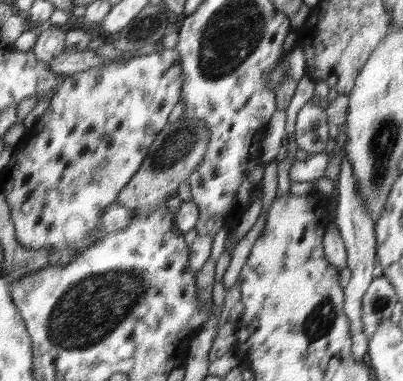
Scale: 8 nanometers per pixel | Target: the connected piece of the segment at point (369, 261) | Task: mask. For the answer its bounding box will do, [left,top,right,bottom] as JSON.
[335,150,377,361]

